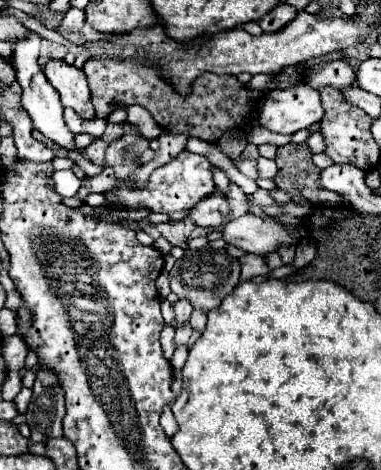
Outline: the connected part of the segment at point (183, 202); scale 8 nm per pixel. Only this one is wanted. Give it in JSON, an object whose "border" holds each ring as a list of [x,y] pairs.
{"border":[[[186,150],[186,154],[182,154],[182,172],[152,172],[148,182],[144,186],[134,186],[128,180],[118,180],[118,186],[112,188],[110,192],[106,192],[104,196],[116,196],[120,206],[126,210],[144,210],[148,208],[150,212],[164,212],[170,216],[170,220],[182,220],[186,218],[188,210],[200,202],[204,196],[214,192],[214,182],[212,182],[212,174],[210,174],[210,164],[204,156],[190,156],[190,152]]]}

